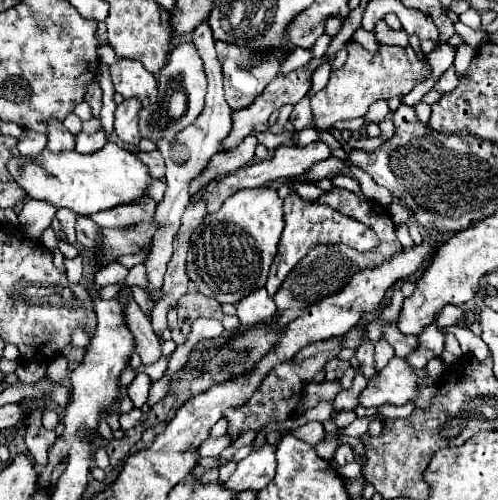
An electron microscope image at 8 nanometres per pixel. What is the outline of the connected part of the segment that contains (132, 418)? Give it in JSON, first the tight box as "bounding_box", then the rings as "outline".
{"bounding_box":[119,408,143,431],"outline":[[[134,408],[128,413],[121,414],[119,422],[120,427],[126,431],[130,427],[134,427],[142,418],[143,412],[141,409]]]}

